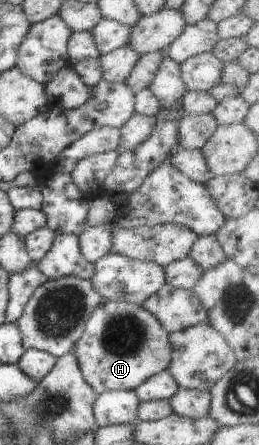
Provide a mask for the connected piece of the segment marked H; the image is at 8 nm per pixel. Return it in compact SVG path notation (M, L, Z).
M104 301L90 316L85 325L82 337L73 347L77 362L85 382L98 396L107 391L136 391L152 376L167 371L172 359L172 348L169 333L162 324L142 305L123 301Z

